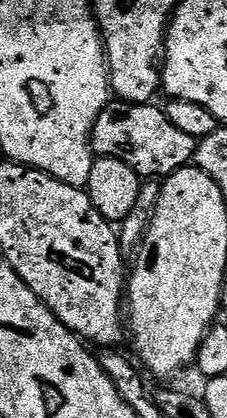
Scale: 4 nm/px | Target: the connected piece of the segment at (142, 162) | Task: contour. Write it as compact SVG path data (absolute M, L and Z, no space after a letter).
M118 101L100 113L94 122L92 142L95 152L102 157L121 157L134 166L134 170L143 177L165 177L180 167L185 167L195 158L199 140L184 129L178 129L161 106L153 107L150 101Z

